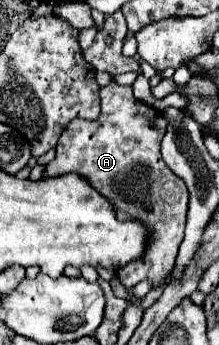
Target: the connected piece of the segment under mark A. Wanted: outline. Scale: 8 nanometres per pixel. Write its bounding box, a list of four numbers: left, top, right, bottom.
[43,81,189,287]

